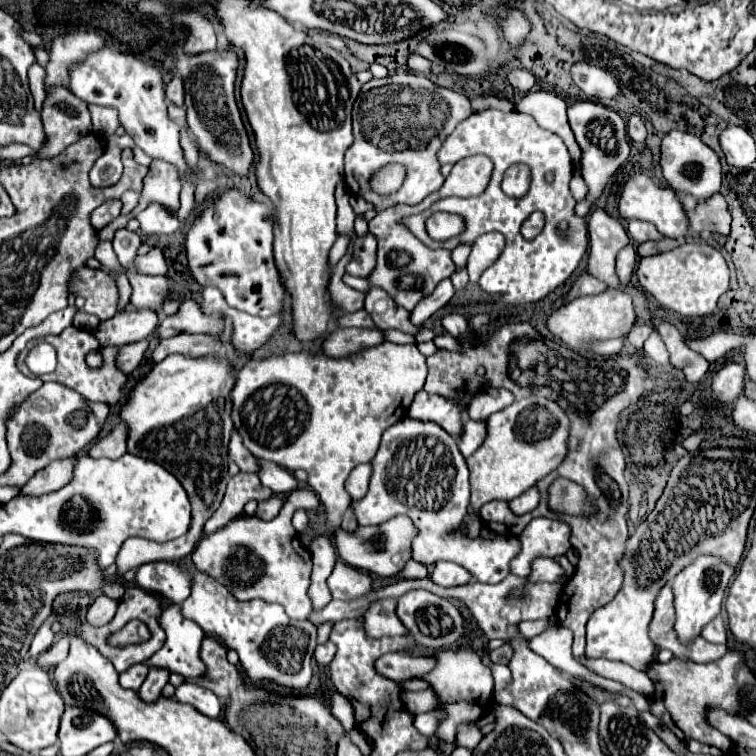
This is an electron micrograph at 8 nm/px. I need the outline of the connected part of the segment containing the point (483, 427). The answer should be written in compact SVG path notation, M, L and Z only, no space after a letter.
M465 420L463 436L459 438L459 450L467 458L477 450L477 446L483 444L483 438L487 436L487 422L485 420Z

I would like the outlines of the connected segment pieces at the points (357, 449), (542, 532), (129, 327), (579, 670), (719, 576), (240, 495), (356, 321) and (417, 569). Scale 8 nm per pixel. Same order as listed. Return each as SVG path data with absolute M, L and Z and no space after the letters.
M383 342L367 348L365 352L349 358L309 356L309 354L283 354L265 360L247 362L237 374L233 388L233 424L239 430L245 448L259 460L275 462L283 468L303 468L309 474L309 486L327 508L329 530L337 528L341 514L351 504L345 490L345 480L359 464L369 462L381 442L381 434L391 424L405 418L413 396L423 388L427 376L425 356L415 344Z
M535 518L519 534L521 550L511 560L511 574L527 578L531 564L539 556L563 556L571 548L571 528L561 520Z
M149 308L141 310L127 310L115 314L111 320L99 324L95 336L103 346L123 346L129 342L139 342L149 338L159 324L159 314Z
M553 626L533 638L527 640L527 646L543 656L551 666L559 668L561 672L569 674L569 676L575 676L575 678L585 678L589 682L593 682L595 686L603 686L611 692L623 692L627 694L629 698L633 698L633 704L637 710L641 712L649 712L649 706L647 706L647 698L633 692L633 690L627 690L623 688L619 682L613 682L613 680L605 680L593 672L589 672L583 664L579 664L573 656L571 656L571 642L573 642L573 632L565 626Z
M697 556L687 568L683 568L675 580L673 580L673 592L675 592L675 610L677 610L677 622L675 622L675 632L683 642L693 640L695 636L701 634L701 628L711 622L719 610L721 602L725 596L725 588L735 574L733 566L729 566L725 560L717 556Z
M239 472L237 476L233 476L229 480L225 498L223 498L219 510L207 520L203 532L205 534L217 532L219 528L223 528L225 524L229 524L231 520L239 518L243 514L243 506L249 500L263 502L263 500L269 500L269 496L273 496L273 492L261 484L261 480L259 480L257 474Z
M357 310L355 314L341 314L339 316L339 326L359 326L359 328L373 328L373 320L365 310Z
M409 560L409 564L405 566L405 572L401 572L399 578L425 578L425 576L429 576L427 566L423 566L415 560Z

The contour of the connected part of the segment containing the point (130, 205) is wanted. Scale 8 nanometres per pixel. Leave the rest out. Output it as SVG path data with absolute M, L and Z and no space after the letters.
M127 190L121 196L121 200L123 200L123 214L129 214L139 204L139 196L141 196L141 192L135 192L135 190Z

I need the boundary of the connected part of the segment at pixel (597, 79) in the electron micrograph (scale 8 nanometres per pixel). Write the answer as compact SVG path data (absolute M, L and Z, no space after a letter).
M577 62L571 66L571 76L589 98L613 98L619 92L615 78L595 64Z

